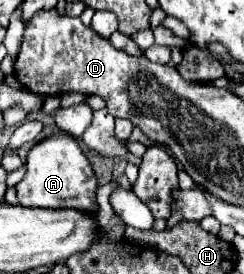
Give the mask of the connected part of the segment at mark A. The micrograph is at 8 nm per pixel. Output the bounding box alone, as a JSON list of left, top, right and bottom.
[16,134,98,214]

